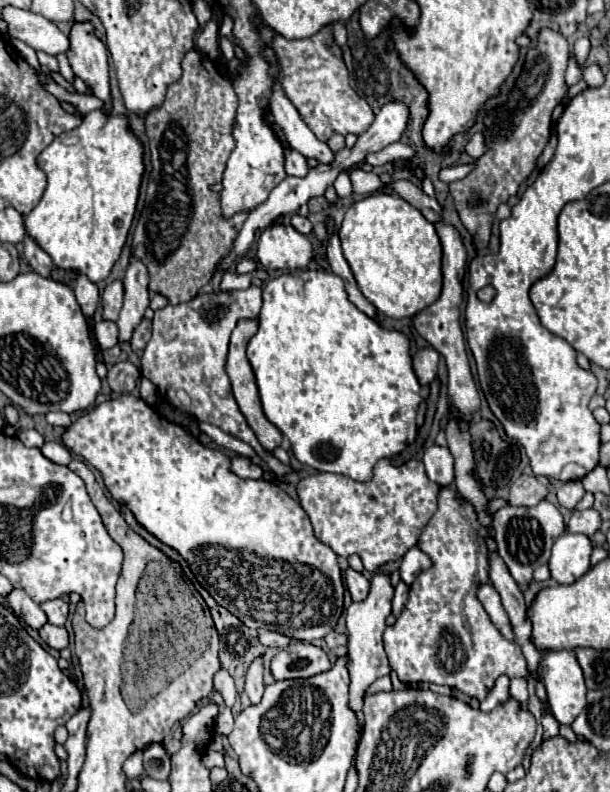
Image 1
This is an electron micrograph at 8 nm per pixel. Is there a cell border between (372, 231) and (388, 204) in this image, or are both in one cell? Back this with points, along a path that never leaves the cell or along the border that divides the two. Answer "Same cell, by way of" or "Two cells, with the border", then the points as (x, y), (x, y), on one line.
Same cell, by way of (366, 227), (381, 200)

